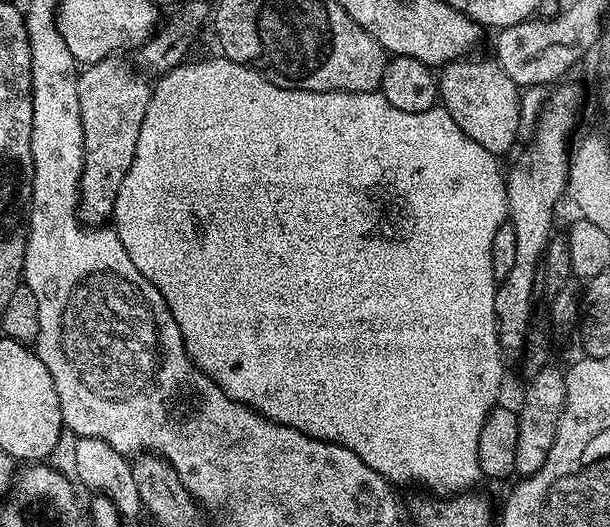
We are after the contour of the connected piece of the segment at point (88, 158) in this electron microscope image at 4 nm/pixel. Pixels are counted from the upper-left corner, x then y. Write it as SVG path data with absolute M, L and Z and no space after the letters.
M112 56L100 62L90 63L80 69L77 80L77 100L81 108L83 129L83 171L79 181L79 221L94 228L110 223L115 212L117 192L129 164L133 164L133 152L137 152L137 136L141 132L141 120L145 120L145 108L149 108L152 83L123 56Z

